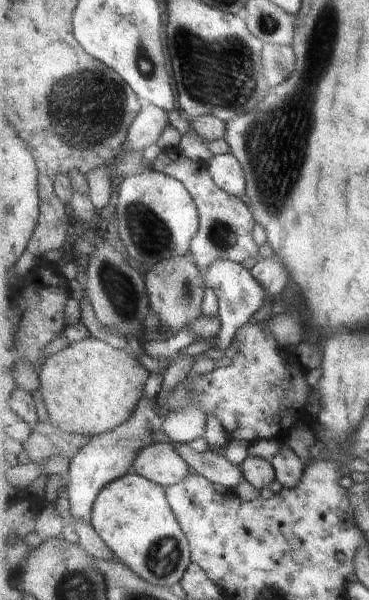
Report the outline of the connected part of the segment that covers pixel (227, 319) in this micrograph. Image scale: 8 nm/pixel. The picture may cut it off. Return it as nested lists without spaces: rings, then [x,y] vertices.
[[[221,258],[212,264],[212,267],[204,271],[207,275],[208,288],[213,288],[219,296],[220,317],[223,321],[223,328],[218,336],[218,346],[227,350],[234,346],[237,332],[252,321],[253,316],[263,308],[263,305],[270,300],[267,288],[253,276],[253,271],[242,263],[231,259]]]

